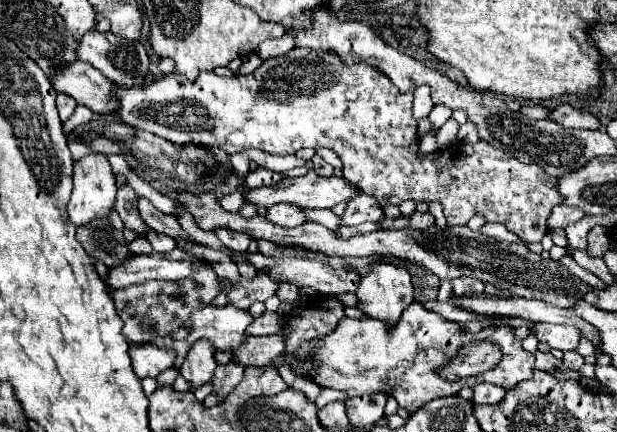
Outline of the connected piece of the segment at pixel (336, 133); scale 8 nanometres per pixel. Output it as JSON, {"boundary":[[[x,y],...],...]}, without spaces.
{"boundary":[[[292,48],[290,54],[286,56],[276,56],[276,58],[268,58],[260,64],[260,68],[248,76],[242,76],[242,74],[236,74],[232,78],[222,78],[222,76],[216,76],[214,72],[202,72],[198,76],[196,82],[188,82],[184,76],[180,74],[168,74],[164,76],[162,80],[154,80],[150,86],[136,86],[136,88],[124,88],[124,86],[116,86],[114,94],[118,96],[120,100],[120,110],[114,114],[118,120],[122,120],[124,124],[128,126],[134,126],[134,128],[140,128],[140,130],[146,130],[146,132],[152,132],[156,136],[162,136],[170,142],[176,142],[176,144],[202,144],[202,146],[208,146],[208,148],[220,148],[228,154],[236,154],[236,152],[242,152],[242,150],[248,150],[248,148],[258,148],[258,150],[264,150],[268,154],[294,154],[298,152],[300,148],[330,148],[334,150],[342,162],[344,162],[344,178],[348,182],[354,182],[356,186],[360,186],[360,190],[364,194],[372,194],[378,198],[378,202],[386,208],[390,205],[399,205],[402,200],[414,200],[414,202],[440,202],[442,204],[442,210],[444,210],[444,216],[448,220],[448,226],[462,226],[462,224],[468,224],[468,220],[474,216],[474,214],[482,214],[488,222],[500,222],[504,224],[510,232],[518,234],[522,240],[526,242],[540,242],[544,238],[544,234],[548,232],[548,226],[546,226],[546,220],[550,218],[552,214],[552,208],[562,204],[562,194],[558,194],[558,178],[546,174],[544,170],[538,170],[538,166],[532,166],[532,164],[522,164],[520,160],[512,158],[510,154],[506,154],[504,150],[498,150],[482,140],[478,140],[476,144],[454,144],[446,150],[436,150],[432,154],[426,154],[422,156],[420,150],[418,150],[418,120],[414,120],[412,116],[412,98],[414,98],[414,90],[410,90],[410,94],[402,94],[392,82],[390,78],[386,78],[386,74],[382,74],[380,70],[374,70],[372,66],[366,66],[364,62],[360,64],[354,64],[354,66],[346,66],[344,62],[340,62],[338,54],[332,54],[332,52],[322,52],[322,50],[310,50],[310,48]]]}

